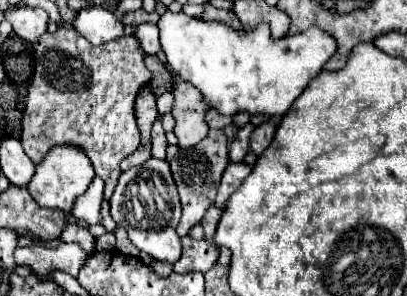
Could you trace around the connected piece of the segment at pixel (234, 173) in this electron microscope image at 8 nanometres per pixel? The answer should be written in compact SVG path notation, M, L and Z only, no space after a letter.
M229 163L225 173L223 173L223 179L221 179L221 185L219 185L219 191L217 191L217 199L215 199L215 207L223 209L225 207L225 201L231 197L231 193L235 193L239 189L239 185L243 183L243 179L251 173L251 167L247 163Z

